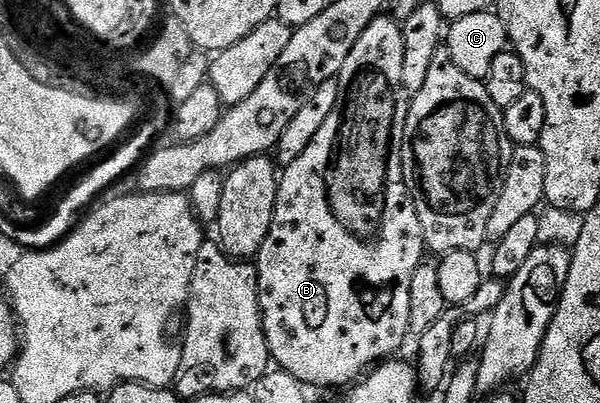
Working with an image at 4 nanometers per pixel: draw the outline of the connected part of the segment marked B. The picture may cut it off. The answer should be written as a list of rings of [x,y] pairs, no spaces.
[[[380,16],[365,28],[361,40],[353,44],[353,52],[349,52],[349,60],[345,60],[345,68],[341,68],[337,79],[339,99],[329,112],[329,120],[321,124],[317,136],[282,171],[277,192],[277,204],[273,212],[273,224],[269,228],[269,236],[265,236],[265,244],[261,244],[257,255],[259,271],[259,315],[263,318],[263,335],[267,341],[268,355],[280,370],[297,376],[308,387],[343,386],[350,387],[360,381],[372,368],[380,362],[390,359],[391,354],[406,338],[409,338],[409,284],[413,284],[413,274],[419,266],[424,265],[425,247],[423,245],[423,229],[417,216],[415,202],[407,189],[407,181],[403,175],[403,159],[398,153],[391,154],[391,133],[402,132],[407,126],[407,108],[409,95],[401,84],[401,64],[405,64],[405,44],[403,43],[403,27],[390,16]]]

